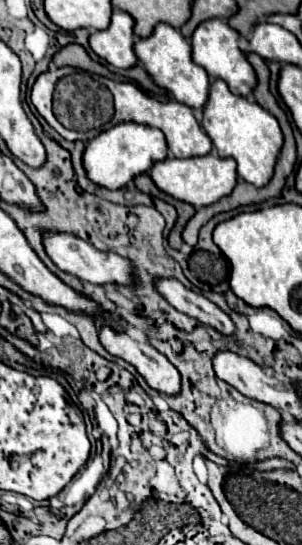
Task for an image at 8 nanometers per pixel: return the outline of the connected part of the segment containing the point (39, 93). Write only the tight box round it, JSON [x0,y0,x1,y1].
[31,68,57,128]

